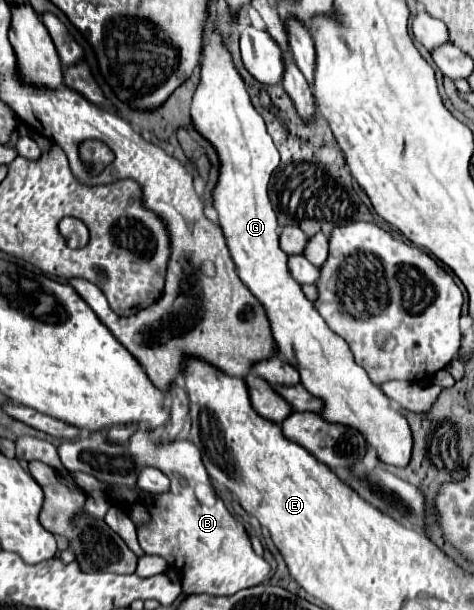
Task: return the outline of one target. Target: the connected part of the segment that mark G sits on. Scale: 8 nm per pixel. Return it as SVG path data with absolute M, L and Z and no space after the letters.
M213 20L205 32L205 50L201 62L201 82L191 104L195 128L217 148L221 176L215 188L213 204L219 212L221 230L227 238L231 258L243 284L267 308L275 342L283 360L291 362L301 374L301 384L323 398L323 416L331 422L351 424L363 436L377 456L393 466L405 466L411 458L411 430L405 416L381 392L369 374L355 362L349 346L321 318L315 304L303 294L301 284L291 276L287 254L279 248L279 224L269 202L269 180L279 166L279 150L267 134L265 122L253 108L245 82L233 66L231 54L221 42Z

